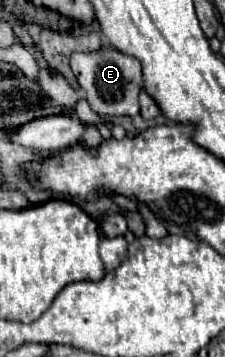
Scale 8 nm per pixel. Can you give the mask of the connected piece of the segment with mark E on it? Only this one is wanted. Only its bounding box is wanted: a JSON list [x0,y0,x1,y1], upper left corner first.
[72,46,142,116]

